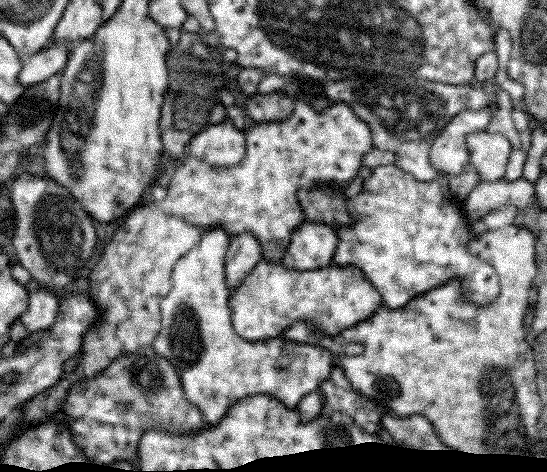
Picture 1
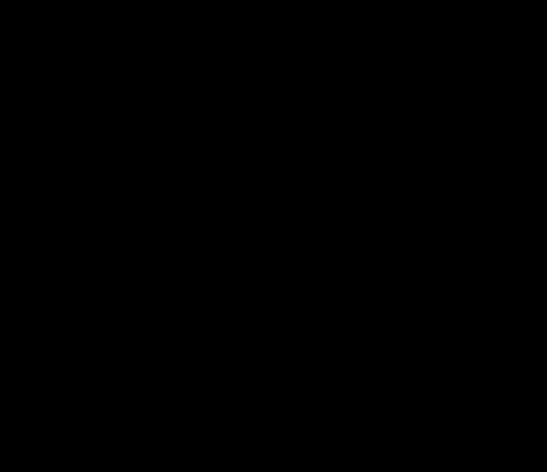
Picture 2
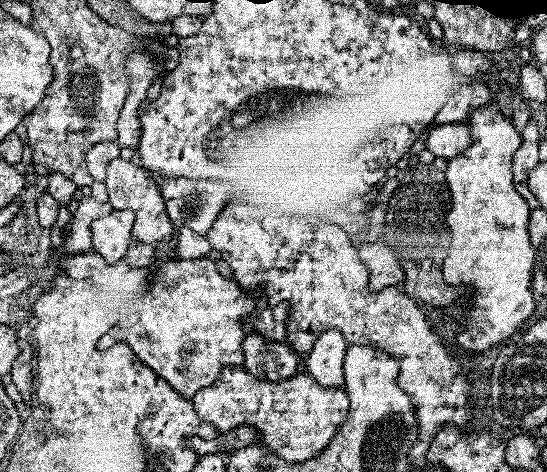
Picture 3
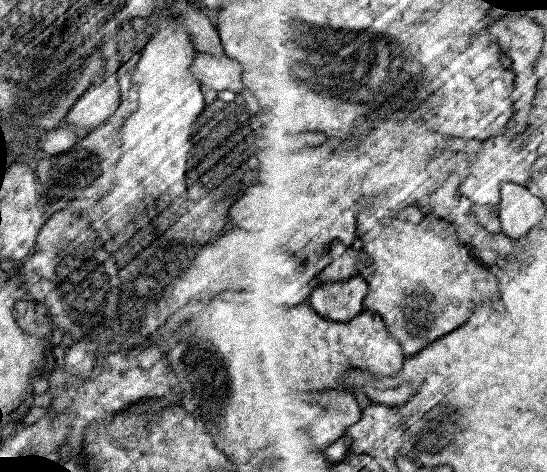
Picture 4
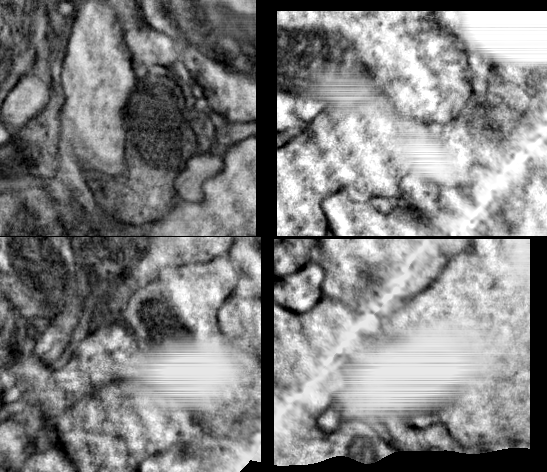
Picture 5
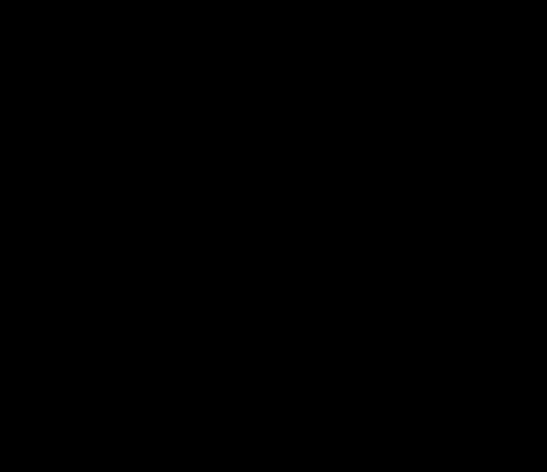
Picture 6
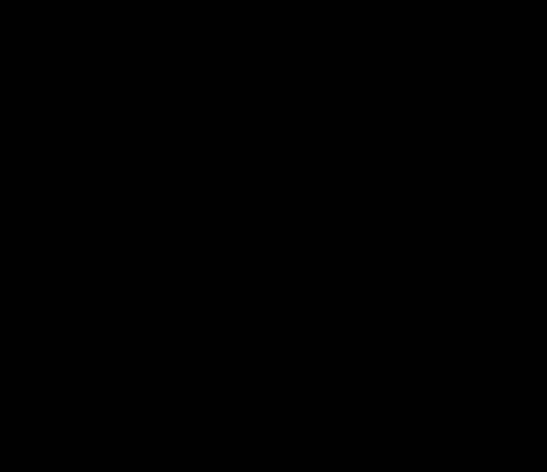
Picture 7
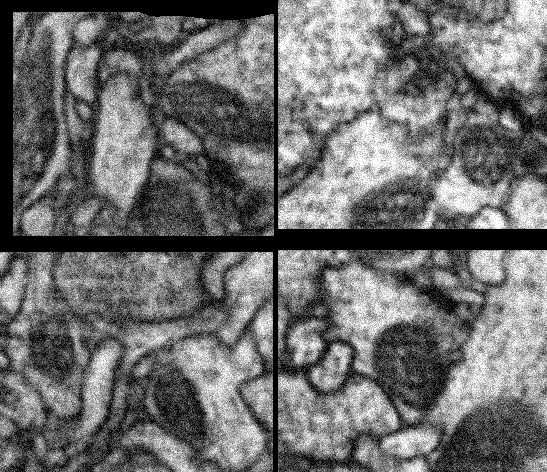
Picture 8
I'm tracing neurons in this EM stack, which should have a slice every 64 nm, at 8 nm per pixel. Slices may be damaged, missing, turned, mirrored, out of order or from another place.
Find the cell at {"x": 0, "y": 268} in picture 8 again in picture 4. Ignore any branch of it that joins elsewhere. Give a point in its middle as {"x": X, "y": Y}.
{"x": 63, "y": 138}

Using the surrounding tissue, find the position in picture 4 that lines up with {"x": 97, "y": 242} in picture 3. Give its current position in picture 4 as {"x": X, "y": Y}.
{"x": 531, "y": 219}

